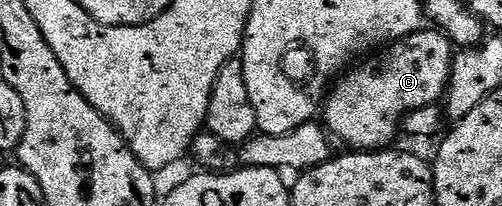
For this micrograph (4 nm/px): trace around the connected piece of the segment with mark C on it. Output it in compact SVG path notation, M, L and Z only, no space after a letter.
M431 31L412 32L409 36L403 36L401 40L391 41L375 54L369 55L367 58L361 59L355 66L349 67L331 85L322 104L322 116L324 112L322 120L329 133L337 141L345 140L346 143L353 144L351 147L356 150L387 149L391 145L388 143L395 138L396 131L398 133L401 131L405 114L418 110L422 106L440 104L445 99L448 91L448 79L452 73L454 45L443 32Z

